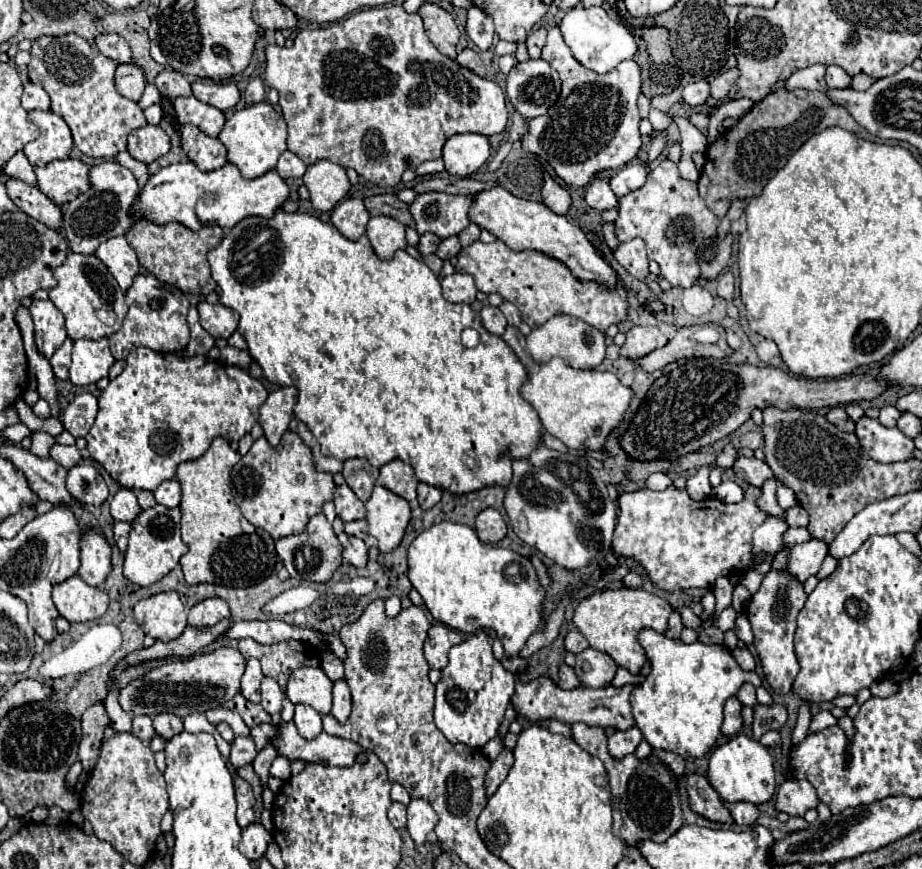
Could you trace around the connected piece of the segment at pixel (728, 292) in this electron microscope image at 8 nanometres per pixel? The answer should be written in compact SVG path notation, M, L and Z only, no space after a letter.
M726 270L726 272L722 272L718 276L718 290L716 292L724 300L732 300L734 298L734 276L732 276L730 270Z

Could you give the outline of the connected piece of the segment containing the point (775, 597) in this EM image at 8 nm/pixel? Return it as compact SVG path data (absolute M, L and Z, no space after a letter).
M770 570L760 586L760 590L752 596L746 616L752 618L752 632L754 632L754 646L758 652L758 658L762 662L764 676L770 684L770 688L776 694L788 694L792 690L794 678L798 676L798 658L794 654L794 632L796 632L796 616L800 608L804 608L806 594L802 590L802 584L794 580L788 572L776 572Z

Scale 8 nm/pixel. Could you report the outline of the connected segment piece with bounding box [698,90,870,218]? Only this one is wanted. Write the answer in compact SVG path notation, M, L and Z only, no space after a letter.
M778 90L766 96L762 102L756 102L732 130L722 132L718 140L712 142L706 150L706 164L702 168L698 188L708 208L718 218L722 218L728 212L732 200L758 196L766 182L774 178L776 170L780 170L790 154L794 154L796 144L800 148L812 134L818 134L820 130L826 130L830 126L840 126L866 140L870 138L870 132L856 124L846 108L830 102L824 92Z

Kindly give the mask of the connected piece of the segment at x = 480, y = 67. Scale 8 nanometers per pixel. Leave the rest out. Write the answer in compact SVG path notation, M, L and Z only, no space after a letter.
M464 48L462 52L458 52L456 62L462 64L462 66L466 66L468 70L472 70L478 76L486 76L486 66L484 66L480 54L476 50L472 50L472 48Z

